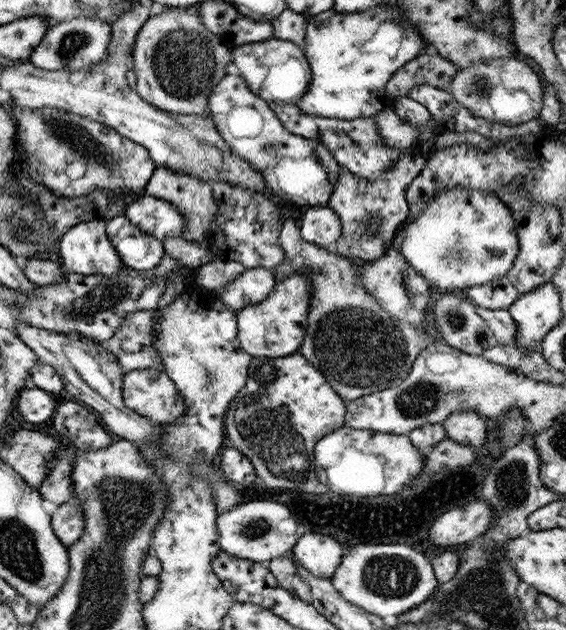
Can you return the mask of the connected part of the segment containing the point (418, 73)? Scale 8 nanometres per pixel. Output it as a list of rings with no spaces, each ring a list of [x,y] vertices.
[[[433,53],[416,55],[389,76],[385,82],[385,96],[390,100],[406,97],[409,90],[419,84],[448,90],[455,73],[455,66],[441,56]]]

